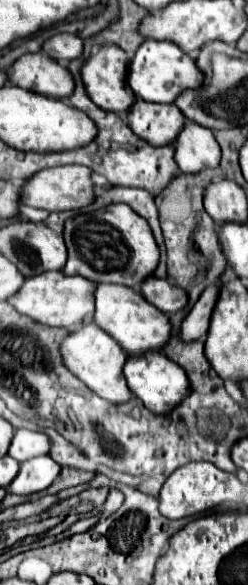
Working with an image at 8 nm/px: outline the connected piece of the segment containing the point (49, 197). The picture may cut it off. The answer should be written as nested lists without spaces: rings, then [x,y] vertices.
[[[55,166],[37,172],[25,186],[23,186],[23,204],[33,208],[43,208],[47,212],[65,212],[65,210],[81,210],[93,204],[97,198],[95,184],[93,184],[93,170],[87,166]]]

